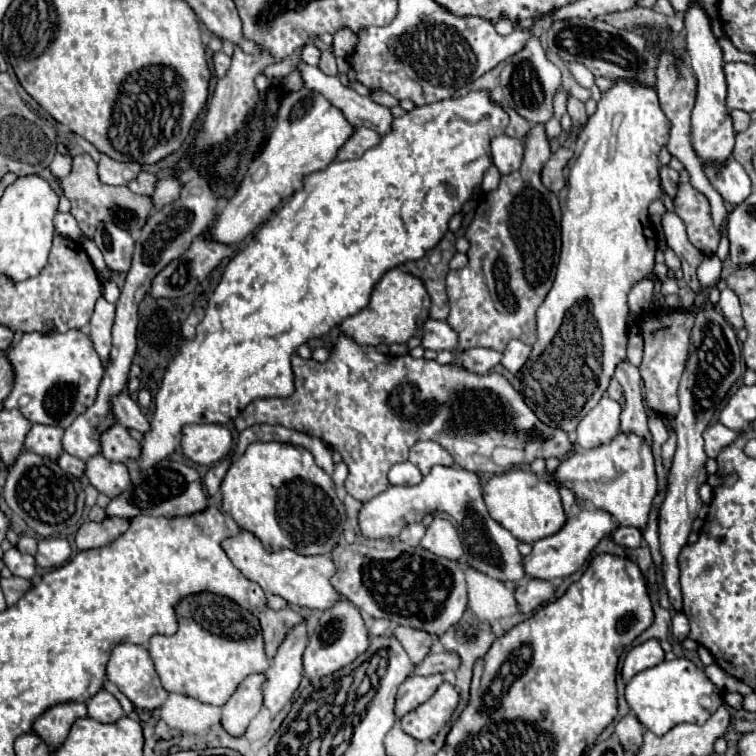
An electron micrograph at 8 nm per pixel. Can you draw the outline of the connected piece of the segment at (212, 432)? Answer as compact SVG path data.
M192 424L182 430L182 454L194 464L216 464L232 448L232 434L222 424Z

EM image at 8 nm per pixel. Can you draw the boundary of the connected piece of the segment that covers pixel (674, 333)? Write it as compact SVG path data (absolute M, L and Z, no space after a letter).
M670 312L660 318L646 316L640 326L644 338L644 358L640 364L640 374L646 384L646 402L660 414L678 412L678 382L686 366L690 328L692 312Z

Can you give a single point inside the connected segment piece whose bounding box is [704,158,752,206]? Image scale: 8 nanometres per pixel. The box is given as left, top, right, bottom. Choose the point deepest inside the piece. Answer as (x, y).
(732, 182)

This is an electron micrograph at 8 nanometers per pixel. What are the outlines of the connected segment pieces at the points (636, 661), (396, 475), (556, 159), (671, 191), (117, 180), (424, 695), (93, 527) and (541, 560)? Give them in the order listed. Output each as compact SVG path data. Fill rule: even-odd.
M648 640L644 644L638 644L626 654L624 668L622 668L622 680L628 684L634 674L638 674L646 668L652 668L652 666L660 664L662 660L664 660L664 650L658 640Z
M400 462L394 464L388 472L388 480L394 486L408 486L408 484L418 484L424 476L420 474L420 470L412 464L412 462Z
M558 148L552 158L548 160L548 164L542 170L542 182L544 186L548 186L554 194L558 194L564 186L566 186L566 178L564 178L564 168L568 164L568 160L572 158L572 150L568 148Z
M670 166L660 168L660 183L664 192L671 198L674 198L680 184L680 174Z
M102 154L100 162L98 162L98 176L100 182L110 184L110 186L126 186L130 180L134 180L138 176L142 168L138 164L124 164L124 162L116 162L110 156Z
M432 674L432 676L408 676L402 686L398 688L398 696L396 696L396 706L394 706L394 714L400 720L404 714L412 712L416 706L420 706L422 702L426 702L436 688L444 682L442 674Z
M104 518L102 522L86 522L76 532L76 546L80 550L100 548L108 542L114 542L124 530L128 530L128 518Z
M584 508L580 510L578 516L572 516L566 520L566 524L552 536L546 536L538 542L534 542L532 552L528 556L522 558L524 562L524 570L530 578L538 578L538 580L552 580L552 578L566 578L572 576L592 554L592 550L596 548L596 544L610 534L616 528L616 524L610 520L610 514L598 508Z

